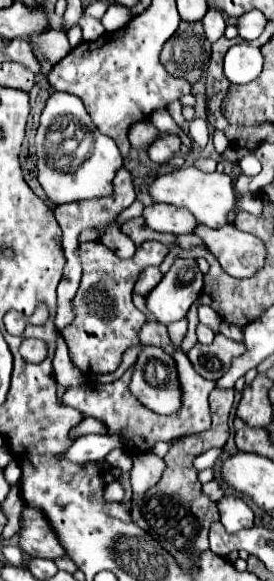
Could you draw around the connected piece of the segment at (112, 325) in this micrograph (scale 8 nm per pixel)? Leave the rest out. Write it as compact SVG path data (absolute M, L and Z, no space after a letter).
M99 241L81 243L79 255L83 261L83 279L73 299L75 321L63 329L71 361L81 373L111 373L119 367L123 351L139 345L137 331L145 323L145 315L131 303L133 285L145 267L159 265L167 253L167 245L159 241L145 241L137 247L131 259L121 259Z

